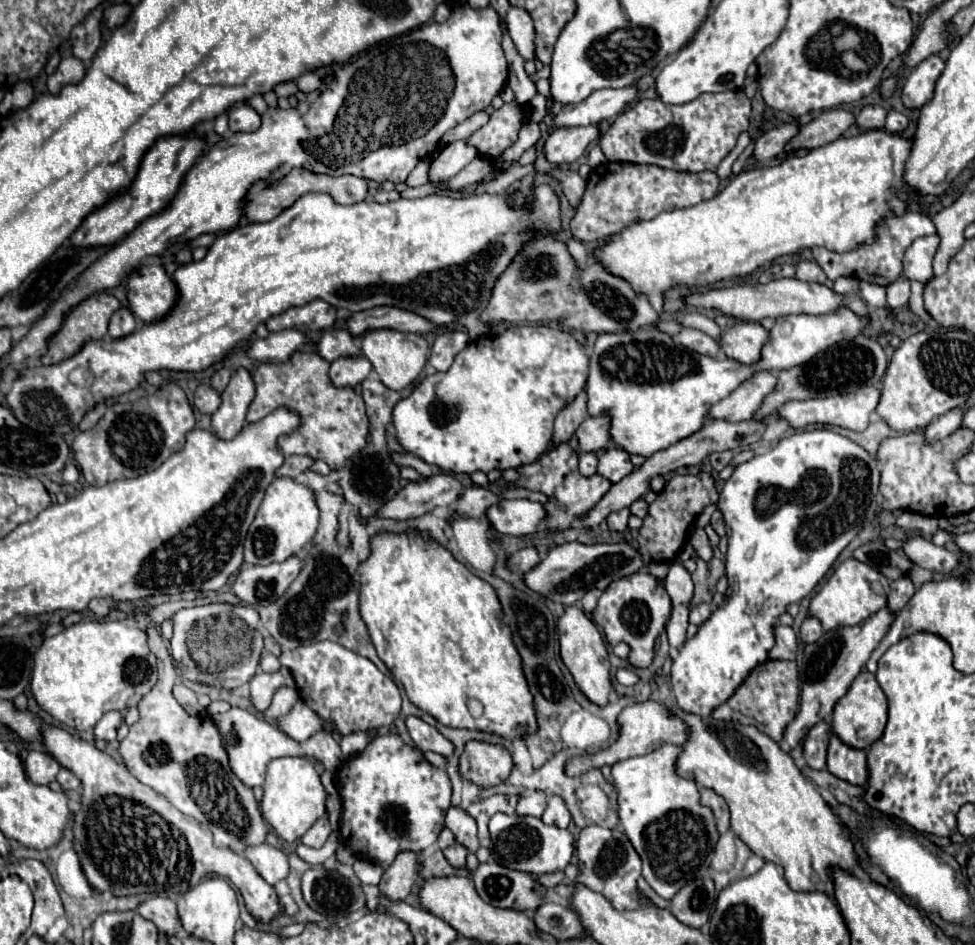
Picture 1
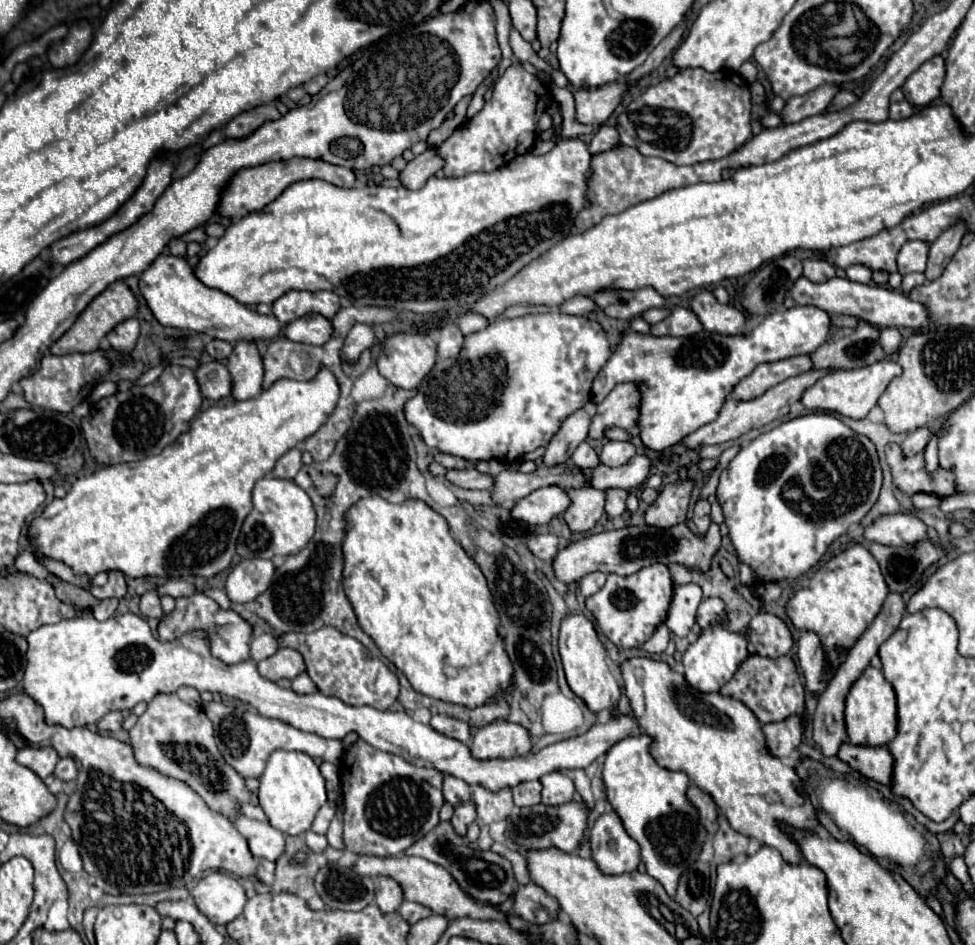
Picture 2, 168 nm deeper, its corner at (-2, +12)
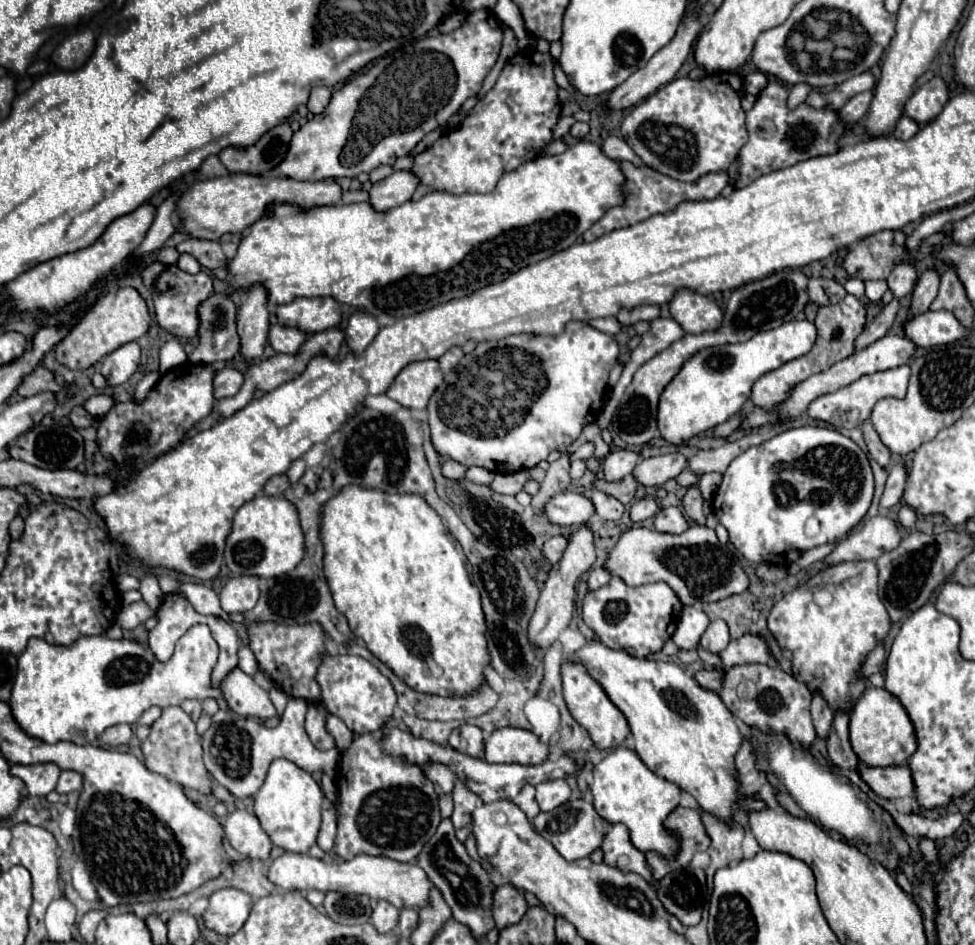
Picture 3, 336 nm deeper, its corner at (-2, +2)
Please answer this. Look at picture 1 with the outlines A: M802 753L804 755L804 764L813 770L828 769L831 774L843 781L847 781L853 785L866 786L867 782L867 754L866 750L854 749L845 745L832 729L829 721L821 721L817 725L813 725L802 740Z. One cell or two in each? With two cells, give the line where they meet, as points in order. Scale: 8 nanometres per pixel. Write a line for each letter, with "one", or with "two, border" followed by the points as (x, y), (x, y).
A: two, border (831, 731), (828, 736), (825, 756), (826, 767)

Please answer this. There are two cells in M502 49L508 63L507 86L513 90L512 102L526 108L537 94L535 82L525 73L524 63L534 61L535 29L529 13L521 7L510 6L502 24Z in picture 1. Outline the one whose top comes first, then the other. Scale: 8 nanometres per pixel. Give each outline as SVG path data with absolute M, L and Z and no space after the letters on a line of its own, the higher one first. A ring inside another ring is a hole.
M510 6L505 14L506 30L514 44L514 49L525 61L534 61L535 29L529 13L521 7Z
M502 24L503 40L502 49L505 52L505 57L508 63L508 79L507 86L513 90L512 102L519 108L526 108L529 101L537 94L535 82L531 81L528 74L525 73L524 63L519 52L514 49L513 41L506 30L506 24Z

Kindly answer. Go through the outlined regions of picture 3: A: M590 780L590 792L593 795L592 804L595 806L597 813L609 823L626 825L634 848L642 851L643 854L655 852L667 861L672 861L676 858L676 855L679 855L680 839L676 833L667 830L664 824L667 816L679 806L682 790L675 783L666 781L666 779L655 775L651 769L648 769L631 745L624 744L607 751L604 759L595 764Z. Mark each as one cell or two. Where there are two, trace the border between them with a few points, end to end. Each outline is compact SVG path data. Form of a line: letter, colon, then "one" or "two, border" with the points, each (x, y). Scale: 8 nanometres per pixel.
A: one

